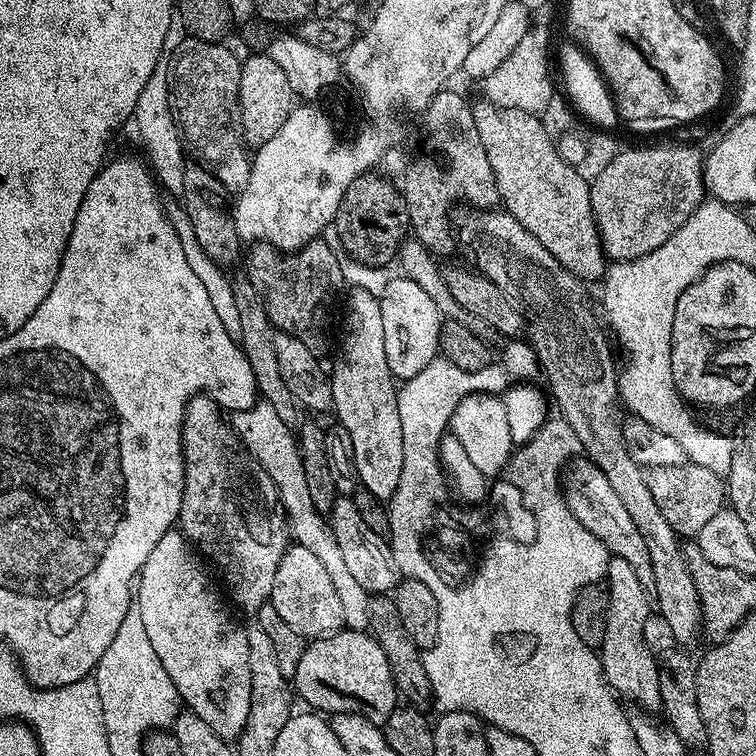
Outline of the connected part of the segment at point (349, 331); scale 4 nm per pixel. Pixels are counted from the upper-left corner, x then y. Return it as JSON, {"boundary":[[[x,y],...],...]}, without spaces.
{"boundary":[[[356,288],[348,296],[348,321],[344,324],[344,337],[340,340],[340,353],[336,356],[336,361],[333,362],[332,368],[330,364],[330,379],[332,381],[332,407],[331,411],[336,412],[335,419],[346,430],[350,430],[350,438],[354,442],[354,459],[356,459],[356,473],[360,476],[360,484],[366,490],[370,490],[372,495],[376,495],[381,502],[388,502],[398,490],[398,482],[402,476],[403,464],[403,442],[402,442],[402,421],[399,418],[398,402],[398,384],[394,379],[390,366],[386,362],[386,334],[382,331],[382,306],[380,305],[379,295],[374,291],[371,292],[368,288]]]}

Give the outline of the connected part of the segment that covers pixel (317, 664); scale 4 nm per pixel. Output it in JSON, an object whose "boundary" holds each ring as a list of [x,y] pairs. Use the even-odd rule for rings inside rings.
{"boundary":[[[341,630],[329,636],[317,636],[304,645],[294,677],[294,692],[305,700],[307,707],[324,714],[345,711],[344,696],[353,700],[361,716],[371,724],[382,726],[398,707],[396,683],[392,667],[382,654],[382,646],[367,631]],[[296,683],[296,684],[295,684]],[[321,708],[321,709],[320,709]]]}

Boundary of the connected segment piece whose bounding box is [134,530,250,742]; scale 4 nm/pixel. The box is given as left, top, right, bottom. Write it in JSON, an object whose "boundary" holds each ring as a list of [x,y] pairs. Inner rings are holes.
{"boundary":[[[179,530],[162,534],[158,546],[150,550],[150,558],[140,568],[138,583],[134,588],[134,606],[142,614],[146,638],[154,646],[166,674],[174,682],[187,711],[193,712],[218,738],[235,741],[246,726],[250,714],[250,646],[248,634],[228,617],[221,593],[214,590],[209,569],[200,565],[201,557],[194,551],[187,536]]]}

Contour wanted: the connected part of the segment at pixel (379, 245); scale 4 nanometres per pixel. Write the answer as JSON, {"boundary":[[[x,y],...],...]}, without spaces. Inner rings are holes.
{"boundary":[[[379,171],[364,172],[350,186],[346,186],[346,194],[342,194],[342,202],[338,206],[338,214],[334,221],[336,236],[340,239],[339,247],[344,247],[343,255],[365,264],[368,268],[380,268],[397,259],[400,255],[400,245],[404,243],[410,232],[410,221],[408,218],[408,204],[404,200],[404,193],[400,191],[395,183],[391,184],[384,176],[379,176]]]}

